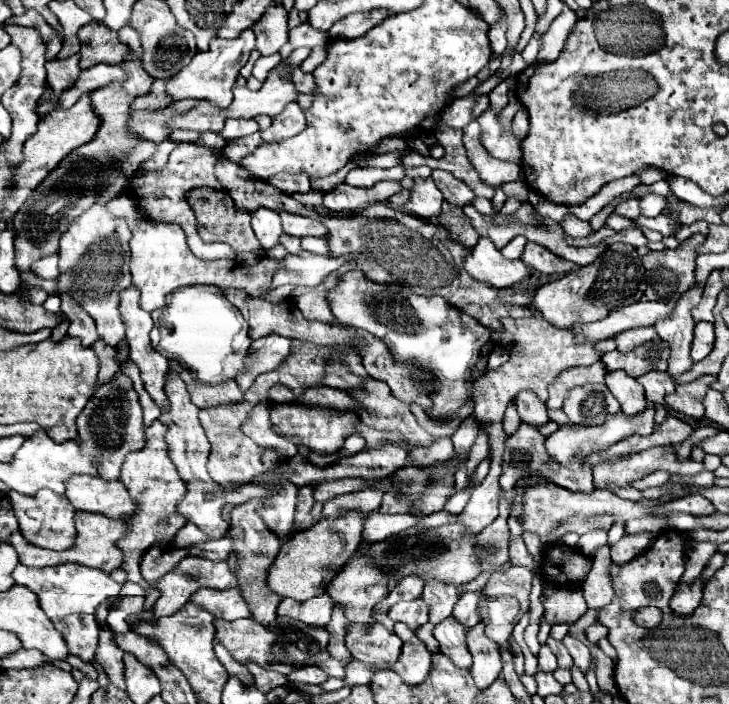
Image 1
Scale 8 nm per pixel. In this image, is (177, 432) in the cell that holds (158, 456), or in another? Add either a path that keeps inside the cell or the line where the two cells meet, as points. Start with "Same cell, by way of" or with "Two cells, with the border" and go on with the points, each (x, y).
Two cells, with the border (157, 418), (168, 426), (165, 439), (168, 443), (170, 460), (174, 462), (179, 475), (186, 481), (187, 494), (181, 503), (178, 504), (177, 508)

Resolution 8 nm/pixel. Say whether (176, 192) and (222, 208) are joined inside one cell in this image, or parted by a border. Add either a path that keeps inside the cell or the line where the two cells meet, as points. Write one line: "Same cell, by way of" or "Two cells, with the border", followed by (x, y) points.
Two cells, with the border (224, 190), (215, 191), (208, 187), (198, 188), (191, 191), (187, 197), (197, 216), (200, 236), (206, 242), (226, 243), (237, 253)

